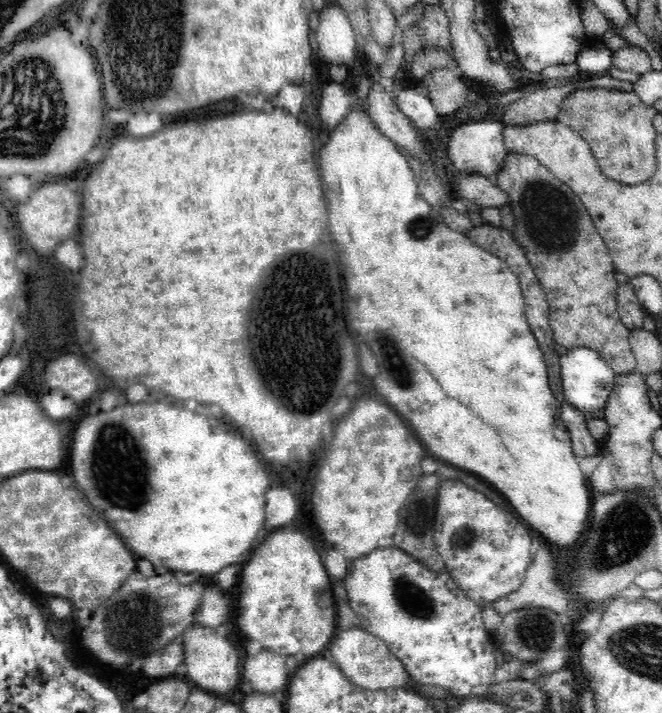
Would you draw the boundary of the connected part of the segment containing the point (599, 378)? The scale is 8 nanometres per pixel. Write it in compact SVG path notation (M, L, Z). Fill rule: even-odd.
M572 348L568 354L562 356L560 360L562 366L562 386L564 386L564 400L572 406L576 406L582 414L584 412L596 412L604 410L608 398L612 396L614 388L614 368L610 362L606 362L596 350L590 348Z

